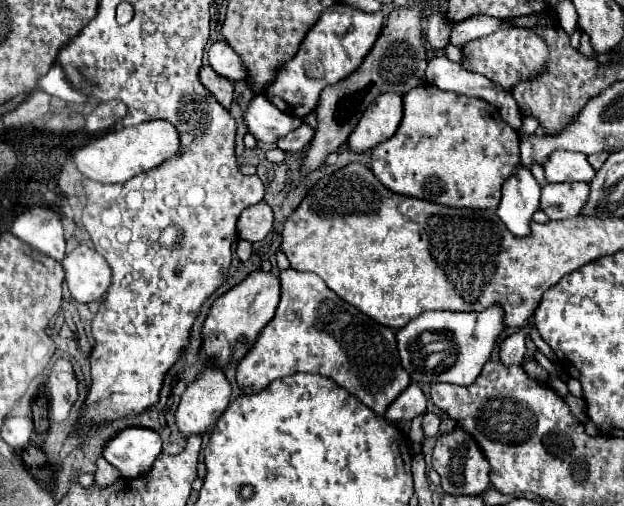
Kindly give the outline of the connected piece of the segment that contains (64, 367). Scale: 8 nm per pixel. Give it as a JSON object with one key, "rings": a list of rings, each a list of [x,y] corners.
{"rings":[[[59,359],[53,365],[53,371],[47,379],[47,389],[51,395],[51,413],[53,413],[55,423],[63,423],[69,417],[71,407],[75,405],[79,397],[77,385],[79,383],[77,383],[71,363],[67,359]]]}

